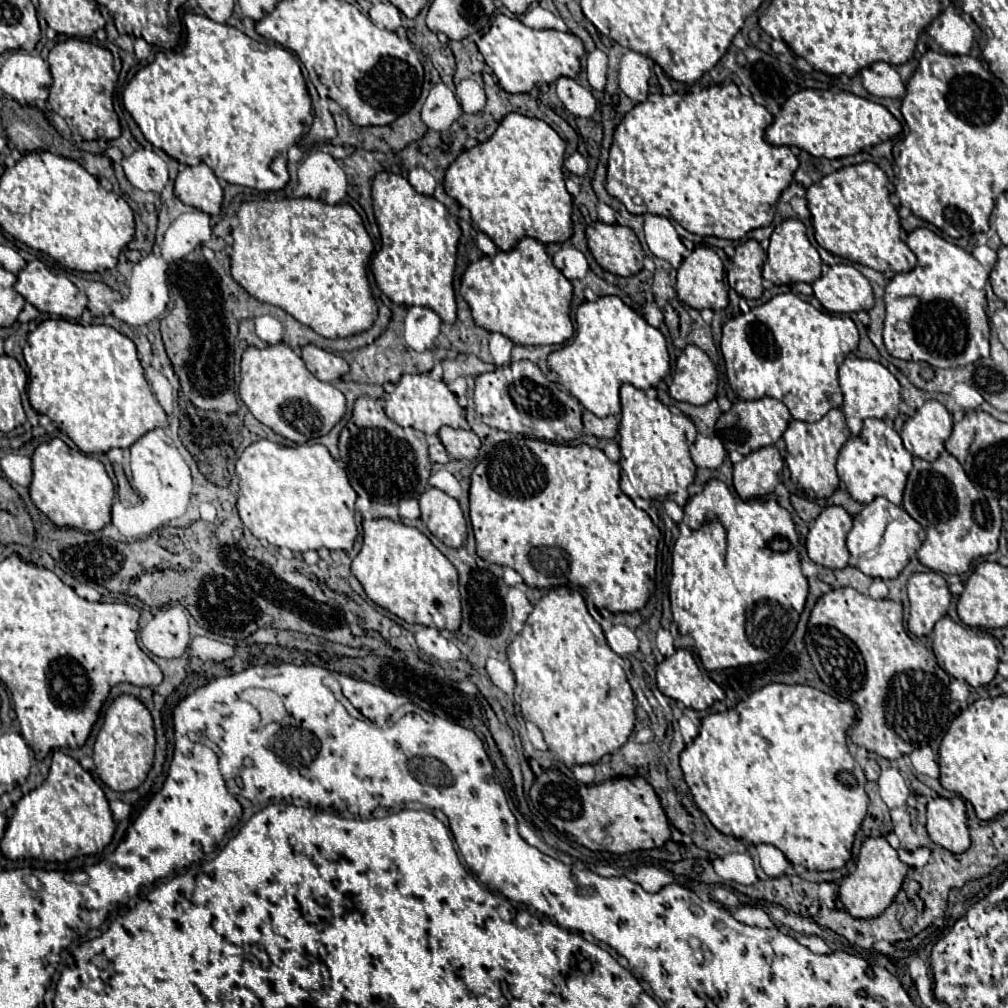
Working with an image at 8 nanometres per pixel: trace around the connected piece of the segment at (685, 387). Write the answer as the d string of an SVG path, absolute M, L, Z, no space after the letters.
M689 344L681 352L681 356L677 358L669 394L679 402L689 402L695 406L707 404L715 398L717 370L701 348Z

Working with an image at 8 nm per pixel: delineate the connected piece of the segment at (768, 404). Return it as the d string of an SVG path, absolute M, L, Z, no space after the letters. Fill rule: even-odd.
M759 398L759 400L739 400L733 404L729 412L723 412L715 426L715 436L723 442L727 452L739 452L739 454L751 454L757 448L775 444L783 432L787 430L791 415L787 407L775 398Z

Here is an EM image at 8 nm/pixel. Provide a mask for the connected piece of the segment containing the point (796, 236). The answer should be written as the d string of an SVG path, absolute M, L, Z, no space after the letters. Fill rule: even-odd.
M783 220L771 234L767 249L767 259L762 268L764 279L775 285L797 284L797 282L815 282L821 276L821 256L815 246L811 246L805 226L801 220Z

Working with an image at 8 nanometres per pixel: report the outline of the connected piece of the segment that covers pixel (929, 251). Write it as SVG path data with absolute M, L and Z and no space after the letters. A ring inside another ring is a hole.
M917 228L909 234L907 246L917 256L917 266L911 272L895 274L885 288L885 348L893 358L927 362L935 368L959 368L989 356L989 318L985 314L985 286L989 270L979 264L963 248L943 240L927 228Z

